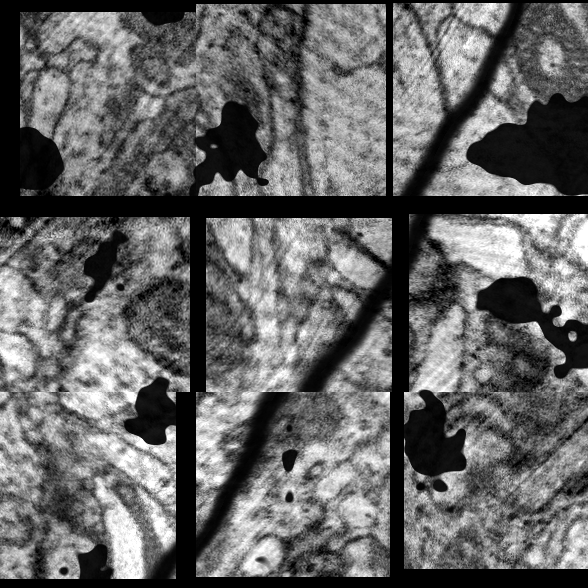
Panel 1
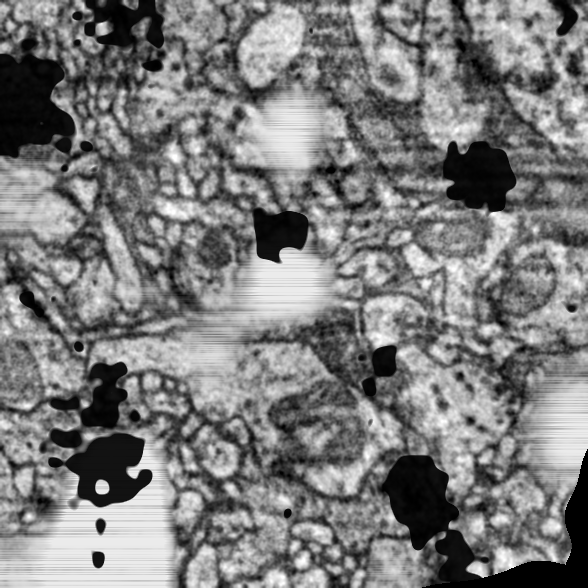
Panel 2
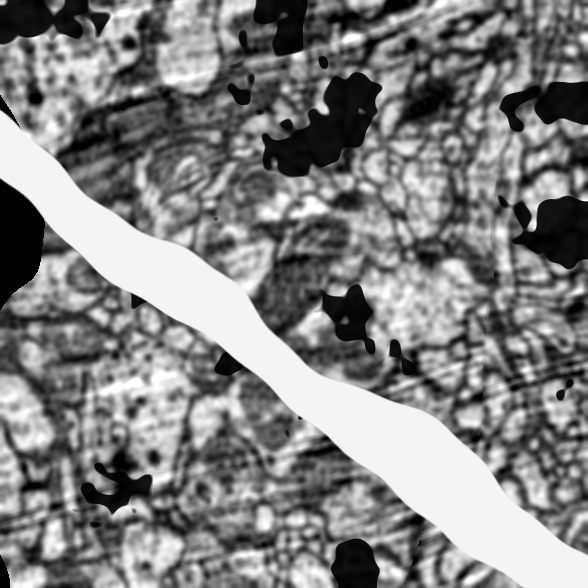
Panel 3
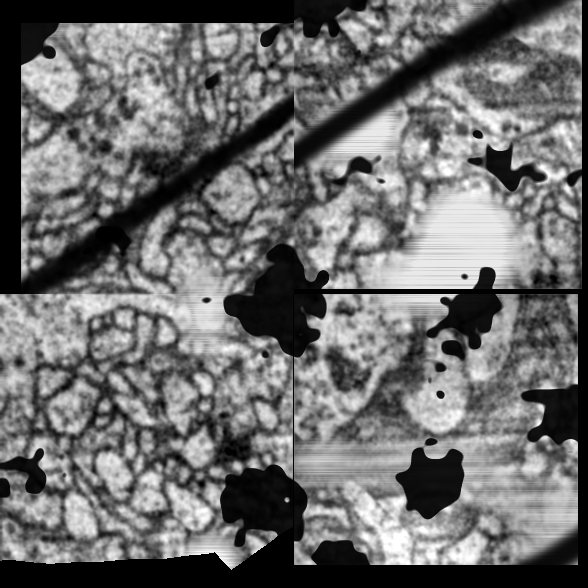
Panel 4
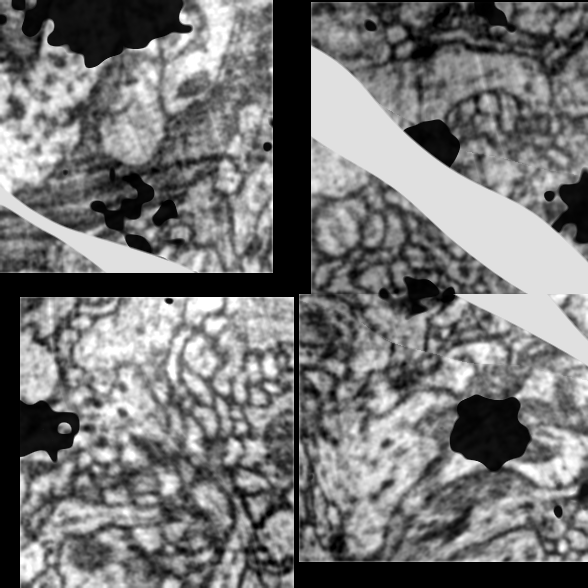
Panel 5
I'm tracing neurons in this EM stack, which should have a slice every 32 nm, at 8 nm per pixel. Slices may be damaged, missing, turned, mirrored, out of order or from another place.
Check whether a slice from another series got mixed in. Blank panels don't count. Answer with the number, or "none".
1

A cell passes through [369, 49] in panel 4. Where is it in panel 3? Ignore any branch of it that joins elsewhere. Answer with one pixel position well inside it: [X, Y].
[99, 315]

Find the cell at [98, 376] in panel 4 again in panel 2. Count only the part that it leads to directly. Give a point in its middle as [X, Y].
[193, 423]

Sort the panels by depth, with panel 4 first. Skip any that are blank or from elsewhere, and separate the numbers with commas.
4, 2, 5, 3

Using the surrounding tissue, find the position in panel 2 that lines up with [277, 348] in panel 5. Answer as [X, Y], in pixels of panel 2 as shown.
[34, 28]

